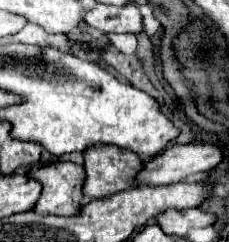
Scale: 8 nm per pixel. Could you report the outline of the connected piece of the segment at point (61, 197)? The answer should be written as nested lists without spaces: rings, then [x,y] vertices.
[[[58,160],[54,164],[36,168],[30,172],[44,184],[42,196],[36,204],[40,214],[58,214],[58,216],[76,216],[82,208],[82,186],[86,180],[84,166]]]

